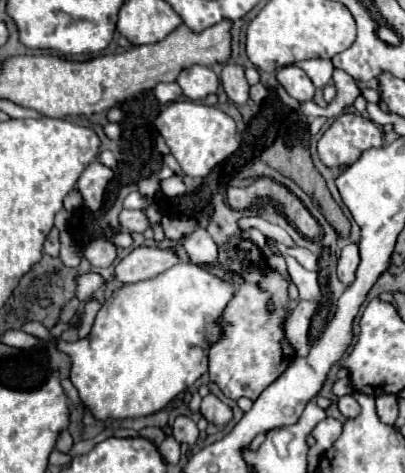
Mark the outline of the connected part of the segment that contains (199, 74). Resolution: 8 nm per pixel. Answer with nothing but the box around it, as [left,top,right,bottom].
[177,65,219,101]

